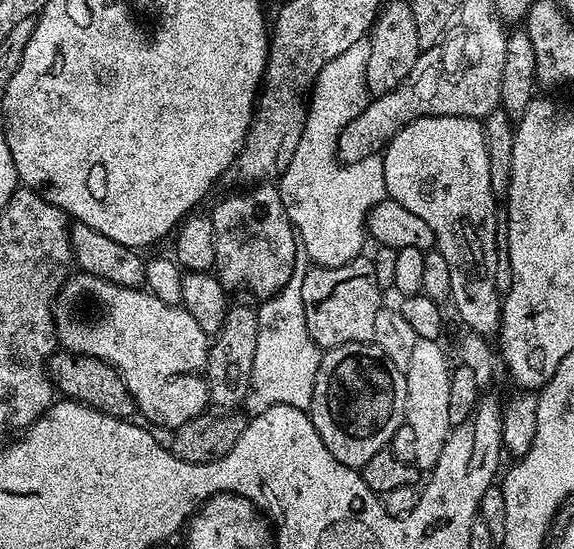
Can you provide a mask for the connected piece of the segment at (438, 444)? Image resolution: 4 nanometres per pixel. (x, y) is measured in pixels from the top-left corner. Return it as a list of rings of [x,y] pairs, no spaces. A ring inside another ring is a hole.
[[[416,340],[410,366],[404,369],[406,378],[406,410],[404,419],[414,433],[416,467],[431,470],[446,446],[454,425],[450,422],[450,378],[452,368],[440,340]]]

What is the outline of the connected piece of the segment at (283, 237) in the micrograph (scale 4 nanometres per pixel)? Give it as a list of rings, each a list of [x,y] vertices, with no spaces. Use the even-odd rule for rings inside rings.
[[[260,182],[247,189],[245,196],[228,196],[210,212],[214,226],[214,275],[220,279],[225,292],[249,292],[267,298],[278,294],[290,281],[295,266],[295,246],[298,235],[283,209],[282,198],[275,183]]]

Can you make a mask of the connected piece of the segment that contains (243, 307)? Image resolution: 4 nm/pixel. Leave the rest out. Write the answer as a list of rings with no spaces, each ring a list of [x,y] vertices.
[[[233,303],[229,307],[226,318],[220,329],[211,337],[208,345],[208,364],[204,368],[204,379],[208,381],[208,399],[217,409],[236,410],[241,407],[247,396],[250,396],[252,389],[251,371],[254,363],[254,350],[258,341],[258,318],[257,309],[248,304]]]

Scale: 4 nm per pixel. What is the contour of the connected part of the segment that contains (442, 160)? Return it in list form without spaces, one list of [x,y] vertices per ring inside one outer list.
[[[423,116],[414,122],[410,122],[406,126],[402,126],[402,130],[398,130],[398,134],[394,134],[388,141],[382,152],[384,163],[385,190],[387,199],[398,202],[413,214],[418,214],[419,218],[434,230],[434,238],[436,239],[435,251],[442,254],[442,258],[446,258],[446,262],[450,265],[450,290],[452,298],[451,307],[456,307],[456,312],[460,315],[462,323],[468,327],[469,333],[485,338],[492,338],[500,331],[500,305],[502,303],[502,293],[496,288],[495,275],[498,271],[498,238],[495,234],[495,214],[498,207],[498,198],[492,192],[490,186],[490,154],[486,148],[486,134],[484,133],[483,123],[474,118],[454,118],[453,116]]]

